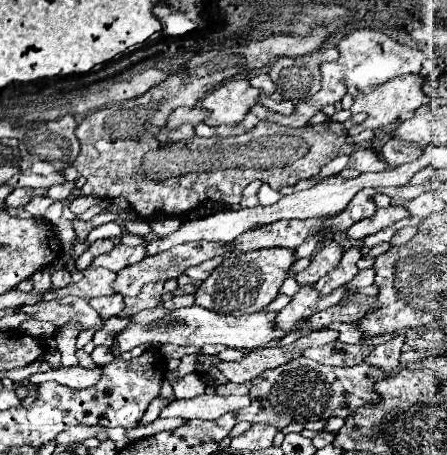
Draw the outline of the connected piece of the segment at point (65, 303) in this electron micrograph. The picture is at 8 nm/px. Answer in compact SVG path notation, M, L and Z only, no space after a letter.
M74 296L58 298L58 300L50 300L50 302L40 302L40 304L32 304L32 306L24 306L20 310L28 312L28 314L34 314L34 318L50 320L56 326L64 326L70 320L80 322L84 328L94 328L94 326L102 324L102 318L92 310L88 300L74 298Z

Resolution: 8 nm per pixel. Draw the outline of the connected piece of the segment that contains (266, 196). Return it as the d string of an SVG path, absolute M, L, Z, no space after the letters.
M262 184L258 190L258 198L260 198L260 206L268 206L268 204L276 204L276 200L282 198L282 194L272 190L268 184Z

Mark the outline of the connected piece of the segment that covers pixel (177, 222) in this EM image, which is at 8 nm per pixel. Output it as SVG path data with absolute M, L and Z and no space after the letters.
M178 217L165 218L162 220L154 220L155 222L150 222L150 227L152 231L158 236L167 236L172 232L178 230L181 226L181 219Z

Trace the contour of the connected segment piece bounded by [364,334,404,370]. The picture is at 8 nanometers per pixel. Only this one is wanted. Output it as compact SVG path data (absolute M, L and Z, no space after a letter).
M394 336L390 342L386 344L380 344L376 346L372 353L365 358L366 364L372 364L372 366L378 366L378 368L395 368L399 365L401 348L404 344L404 336Z

